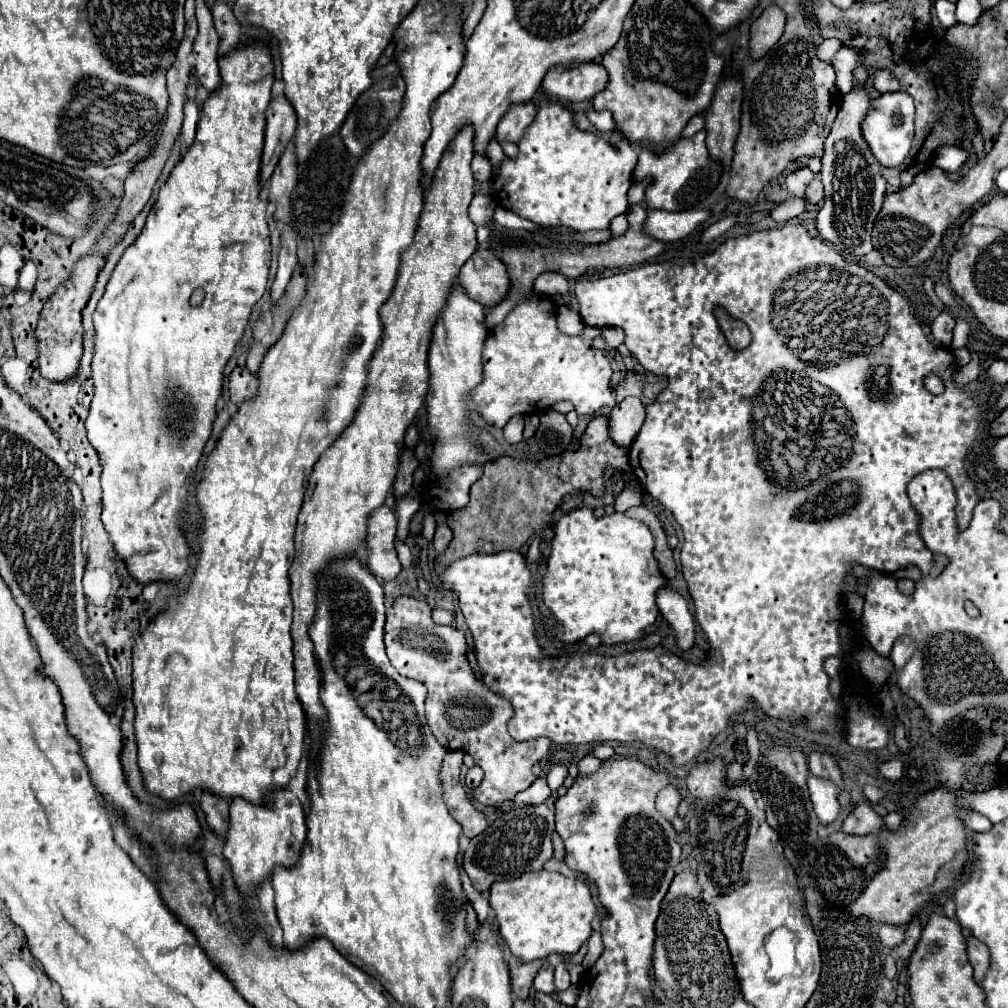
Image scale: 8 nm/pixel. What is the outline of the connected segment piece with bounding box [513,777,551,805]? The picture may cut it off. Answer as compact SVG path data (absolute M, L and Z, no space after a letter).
M537 779L529 789L525 789L523 793L519 793L513 803L517 805L529 805L529 803L543 803L547 797L551 795L551 789L547 787L547 781L545 779Z

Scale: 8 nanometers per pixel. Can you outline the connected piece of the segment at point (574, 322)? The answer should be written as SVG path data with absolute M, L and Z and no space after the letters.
M559 307L559 313L557 313L557 327L561 333L565 335L579 335L585 327L583 319L579 313L571 311L569 307Z

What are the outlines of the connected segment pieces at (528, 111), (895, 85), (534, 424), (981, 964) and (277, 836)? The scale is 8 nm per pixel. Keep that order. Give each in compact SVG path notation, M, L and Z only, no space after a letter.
M515 103L515 107L511 107L511 111L507 111L507 115L503 115L503 119L497 125L497 141L513 141L517 143L525 129L533 123L537 113L535 103Z
M877 69L873 73L873 87L879 93L887 93L887 91L899 91L899 81L893 77L893 73L889 69Z
M525 415L525 431L523 431L523 441L529 441L533 433L539 427L539 417L537 415Z
M969 937L967 939L967 957L969 957L969 963L973 965L975 981L981 983L983 977L985 977L985 971L989 967L989 949L987 949L987 945L981 943L975 937Z
M289 791L271 793L267 803L247 803L245 799L233 799L229 805L229 829L223 855L229 861L235 881L243 893L253 893L257 883L267 879L275 865L291 867L299 859L299 851L307 837L305 811L301 801Z

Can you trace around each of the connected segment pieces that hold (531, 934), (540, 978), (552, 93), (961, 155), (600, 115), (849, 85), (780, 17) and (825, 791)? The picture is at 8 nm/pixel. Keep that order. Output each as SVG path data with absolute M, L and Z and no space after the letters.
M545 869L527 871L511 881L497 881L491 887L489 903L495 909L501 937L507 941L511 953L523 961L545 959L551 953L577 953L591 937L591 923L599 913L583 877L565 877Z
M547 961L539 969L539 973L537 973L535 981L533 981L533 987L535 987L535 991L549 993L549 995L555 991L555 985L553 985L553 967Z
M583 63L583 67L569 67L563 71L561 67L551 67L543 79L543 89L549 97L559 99L561 103L571 103L571 101L587 101L593 99L603 87L607 85L607 71L601 63Z
M939 147L935 151L933 165L947 173L953 173L967 161L967 157L969 157L969 151L965 147Z
M593 107L587 111L587 119L603 133L609 133L609 131L617 131L617 123L613 119L613 115L609 111L595 111Z
M841 47L833 59L831 59L837 75L837 87L841 93L847 93L853 89L853 69L861 63L861 55L857 51L851 51L849 47Z
M769 5L763 13L751 23L751 59L761 59L783 35L785 13L777 5Z
M809 775L807 779L809 787L809 797L815 807L815 813L823 825L829 825L837 819L839 815L839 793L841 787L829 779L821 779L815 775Z

